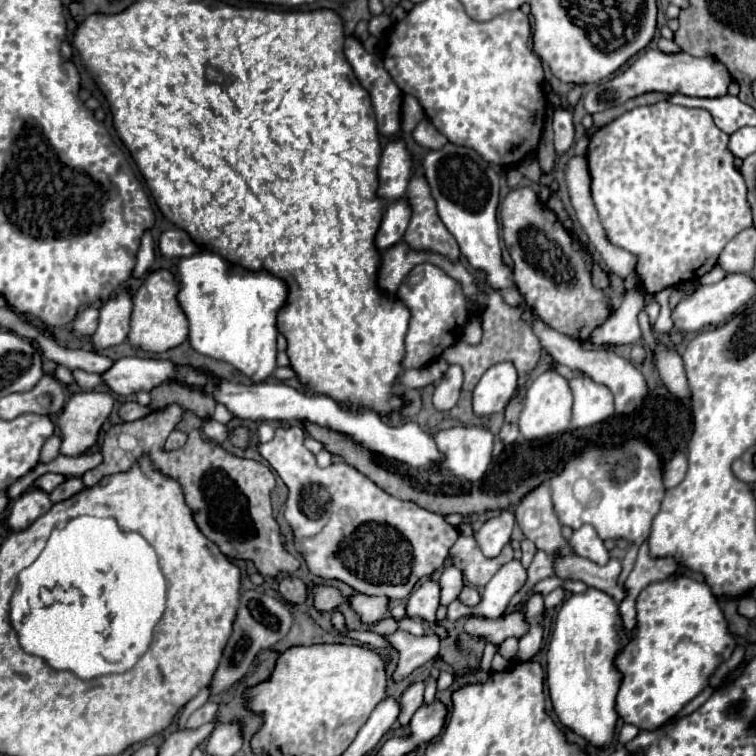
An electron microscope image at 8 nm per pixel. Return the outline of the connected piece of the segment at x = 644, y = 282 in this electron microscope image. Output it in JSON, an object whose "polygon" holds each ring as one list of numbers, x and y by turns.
{"polygon":[[659,101,653,105,643,105,643,107,635,107,623,115,619,115,615,121,599,127,591,137,589,137,589,147,587,147,587,165,589,165,589,175,591,175,591,197,593,203,597,207,599,213,599,221,607,233,607,239,633,253,637,257,637,277,639,277,639,285,643,287,645,293,655,295,665,287,673,287,677,283,683,281,691,281,691,279,699,279,701,275,705,275,707,271,711,271,717,265,719,253,723,251,723,247,727,245,729,239,733,239,739,231,753,227,753,215,751,215,751,205,747,201,747,185,743,175,739,173,739,169,733,165,733,153,727,147,729,143,729,135,723,133,715,123,713,117,707,109,695,109,695,107,681,107,681,105,673,105,669,101]]}

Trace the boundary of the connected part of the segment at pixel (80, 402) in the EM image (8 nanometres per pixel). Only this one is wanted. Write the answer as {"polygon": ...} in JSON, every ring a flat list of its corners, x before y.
{"polygon":[[81,391,73,393,61,415,59,415,59,429,61,429,61,455,79,457,89,447,97,443,99,429,107,421,113,409,113,397,105,391]]}

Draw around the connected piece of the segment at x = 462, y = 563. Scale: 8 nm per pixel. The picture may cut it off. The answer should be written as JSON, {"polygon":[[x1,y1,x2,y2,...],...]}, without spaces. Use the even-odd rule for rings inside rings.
{"polygon":[[459,537,449,553,451,563,465,575,469,585,485,587,489,577,493,577,505,563,513,559,513,549,507,545,499,557,487,559,475,543,475,537]]}

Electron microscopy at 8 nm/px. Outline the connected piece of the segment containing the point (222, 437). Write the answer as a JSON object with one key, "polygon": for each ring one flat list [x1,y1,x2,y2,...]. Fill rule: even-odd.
{"polygon":[[207,419,205,423,203,423,203,433,207,435,207,439,209,441,213,441,213,443,223,443,223,441,227,441,229,439,229,429,225,427,225,425,221,425,221,423,217,423,217,421,213,421,213,419]]}

